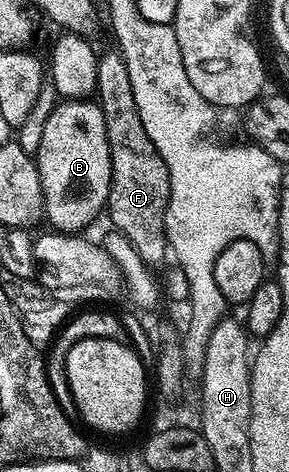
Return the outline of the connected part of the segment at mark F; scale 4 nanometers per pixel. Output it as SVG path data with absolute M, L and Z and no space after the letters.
M111 48L98 57L98 80L96 81L95 97L102 116L106 120L106 136L110 144L110 192L106 214L112 217L111 225L130 240L130 244L137 249L142 260L147 264L160 262L169 253L168 237L164 231L164 221L168 211L168 197L170 196L170 172L166 160L154 148L154 140L146 136L146 128L142 128L142 116L138 116L138 104L134 104L134 88L130 88L130 72L126 72L126 60L120 55L119 49Z

